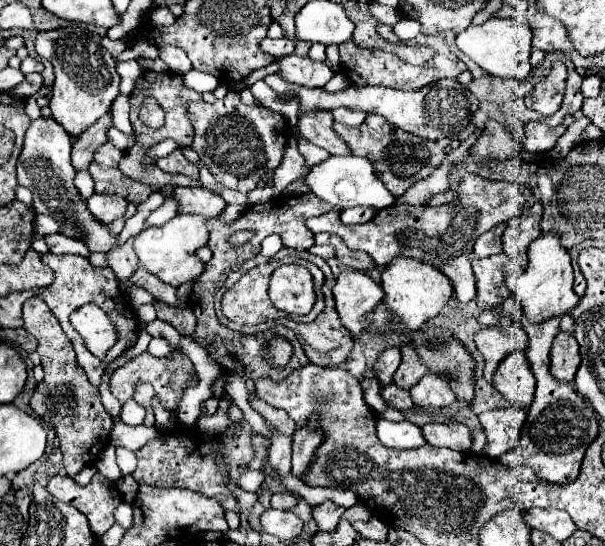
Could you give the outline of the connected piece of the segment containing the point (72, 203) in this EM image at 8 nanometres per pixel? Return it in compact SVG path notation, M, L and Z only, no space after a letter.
M44 117L32 121L32 125L26 131L24 149L22 149L22 153L18 157L18 165L16 165L18 183L40 193L40 195L36 195L36 203L34 203L36 213L54 215L54 219L62 219L62 221L70 223L70 227L62 227L62 231L60 231L62 235L82 241L90 251L108 253L110 249L114 249L118 245L118 235L110 233L108 225L98 223L98 219L94 219L94 215L90 215L86 201L80 197L78 189L74 187L76 171L70 161L70 151L72 151L72 139L64 131L62 125L58 125L54 119L44 119Z

